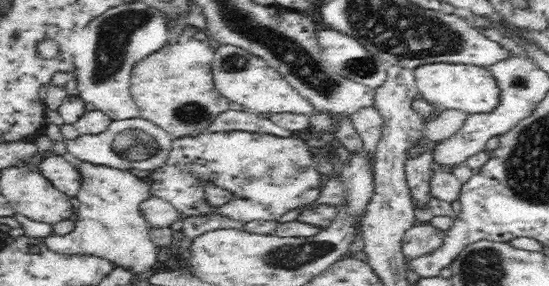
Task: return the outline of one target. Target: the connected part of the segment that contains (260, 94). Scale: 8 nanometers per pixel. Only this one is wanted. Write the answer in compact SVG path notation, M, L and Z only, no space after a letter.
M221 44L214 48L215 66L211 68L215 88L229 102L235 102L246 111L263 114L280 114L283 112L309 115L314 112L303 97L300 97L289 83L279 75L279 71L267 66L263 59L256 57L238 46Z

